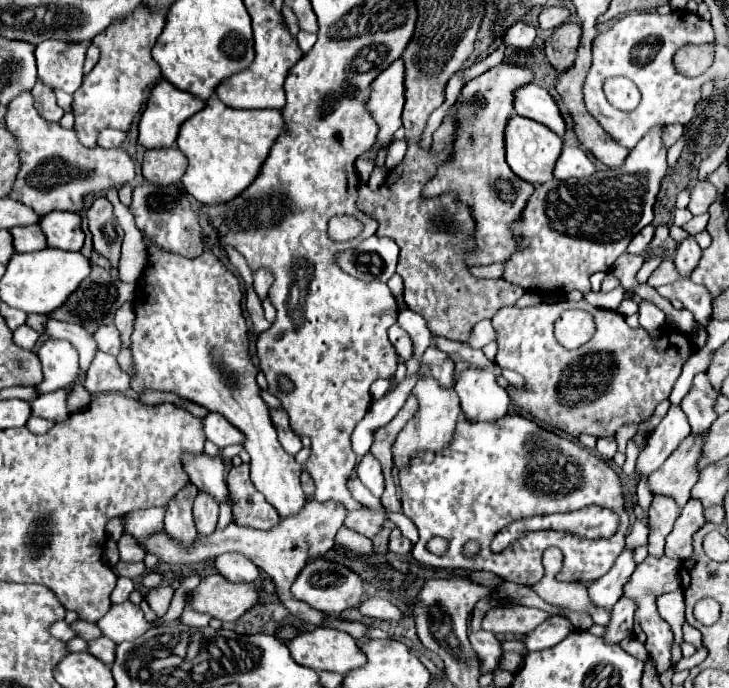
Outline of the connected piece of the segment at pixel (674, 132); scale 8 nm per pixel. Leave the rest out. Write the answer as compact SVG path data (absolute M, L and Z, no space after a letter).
M666 125L666 127L662 127L662 143L664 143L664 147L666 149L672 147L682 137L682 133L684 133L682 125Z

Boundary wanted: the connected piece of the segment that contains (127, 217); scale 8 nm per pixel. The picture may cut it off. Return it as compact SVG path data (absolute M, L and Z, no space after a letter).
M114 187L107 192L106 197L112 203L116 219L124 227L124 233L126 233L124 243L122 243L120 265L118 265L120 279L128 281L128 283L136 283L142 277L146 263L148 263L148 251L142 241L142 233L134 225L134 217L128 211L128 207L120 203L117 190Z

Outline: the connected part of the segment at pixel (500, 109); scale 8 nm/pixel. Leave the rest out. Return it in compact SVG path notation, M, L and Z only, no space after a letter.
M500 63L462 87L458 101L448 113L448 117L456 119L458 125L456 139L452 143L452 157L436 169L436 175L422 189L424 199L434 199L446 191L454 191L456 197L470 207L472 219L476 221L476 249L466 253L466 265L502 263L510 251L514 251L508 225L518 219L528 195L534 193L534 185L514 175L504 159L504 127L506 119L510 119L514 113L512 93L518 89L518 85L528 81L532 81L530 69L522 65Z

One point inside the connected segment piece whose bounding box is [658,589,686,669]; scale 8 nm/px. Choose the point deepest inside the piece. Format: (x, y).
(671, 605)

